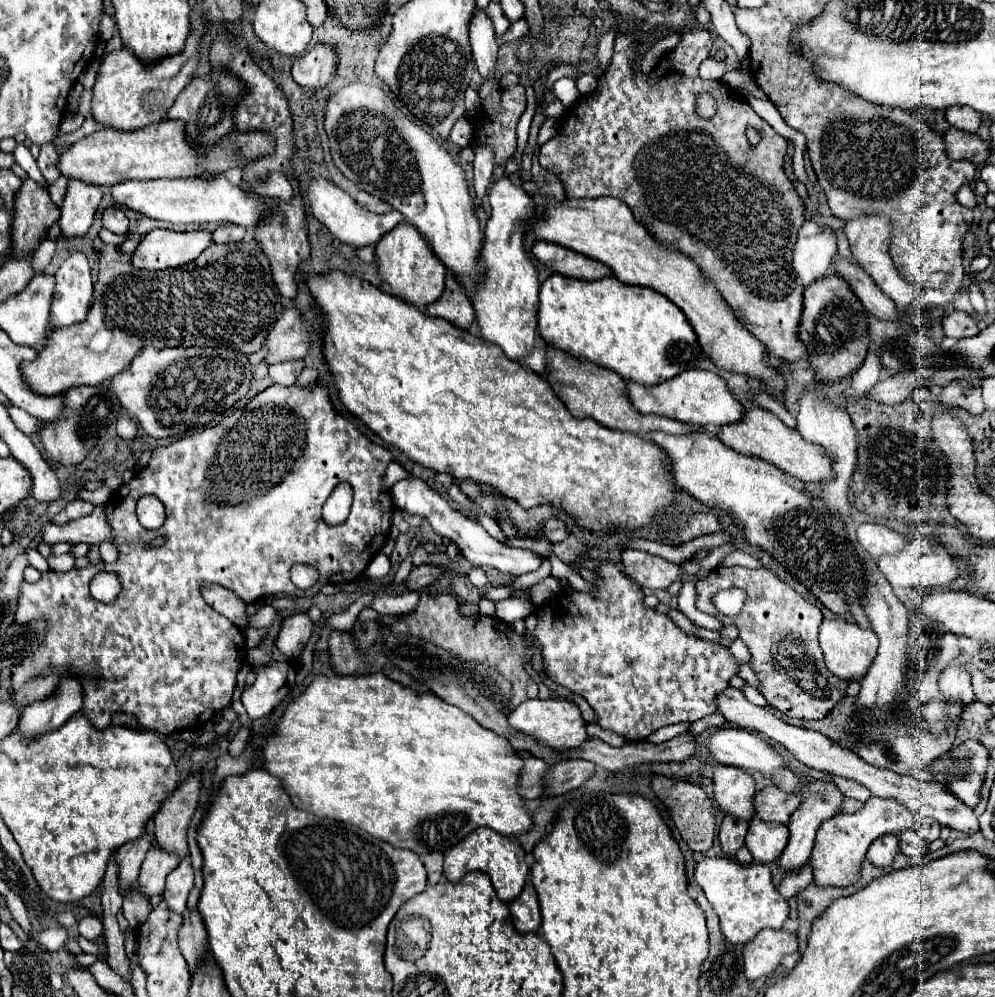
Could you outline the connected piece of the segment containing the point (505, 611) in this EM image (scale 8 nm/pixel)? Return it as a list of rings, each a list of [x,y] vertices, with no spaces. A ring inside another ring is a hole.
[[[517,596],[499,600],[499,602],[495,602],[495,610],[497,610],[495,616],[499,620],[503,620],[505,624],[513,624],[515,620],[523,620],[527,602],[529,602],[527,598],[517,598]]]

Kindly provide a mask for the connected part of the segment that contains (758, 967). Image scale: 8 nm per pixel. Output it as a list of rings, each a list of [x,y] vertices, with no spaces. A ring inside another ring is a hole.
[[[761,930],[751,942],[743,948],[745,976],[755,980],[759,976],[771,974],[785,954],[797,950],[797,934],[787,930]]]

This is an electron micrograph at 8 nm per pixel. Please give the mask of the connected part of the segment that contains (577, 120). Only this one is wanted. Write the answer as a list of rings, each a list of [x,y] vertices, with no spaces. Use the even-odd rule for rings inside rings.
[[[657,26],[651,34],[663,38],[671,32],[681,36],[679,44],[665,52],[649,74],[633,70],[637,44],[643,44],[641,36],[619,34],[615,38],[611,66],[599,78],[595,92],[581,96],[573,106],[565,108],[557,120],[557,134],[541,146],[539,164],[559,176],[569,200],[601,196],[623,200],[625,188],[629,188],[629,208],[635,218],[649,228],[659,242],[679,248],[699,264],[733,312],[737,312],[743,326],[767,346],[769,356],[799,362],[809,356],[805,344],[799,340],[805,288],[799,276],[793,280],[791,262],[797,232],[805,222],[805,206],[785,172],[787,140],[759,118],[737,90],[731,90],[721,80],[699,78],[699,64],[711,56],[713,46],[707,30]],[[701,92],[709,92],[717,100],[717,114],[711,120],[703,120],[695,114],[695,98]],[[747,126],[761,132],[763,138],[757,146],[747,142]]]

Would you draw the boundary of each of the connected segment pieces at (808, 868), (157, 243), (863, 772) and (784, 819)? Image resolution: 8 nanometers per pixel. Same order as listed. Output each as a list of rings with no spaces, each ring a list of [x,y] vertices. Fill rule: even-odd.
[[[805,864],[801,866],[799,870],[793,870],[793,872],[787,872],[779,884],[779,892],[785,896],[785,898],[791,898],[791,896],[797,896],[813,878],[813,866],[811,864]]]
[[[157,228],[145,236],[133,254],[133,268],[139,270],[167,270],[177,268],[189,262],[195,262],[197,256],[213,242],[211,232],[173,232]]]
[[[729,686],[727,690],[723,690],[723,694],[719,694],[715,698],[715,702],[719,704],[719,712],[725,716],[727,722],[739,724],[741,728],[757,730],[759,734],[767,736],[769,740],[775,740],[777,744],[785,746],[789,754],[793,754],[799,762],[803,762],[809,768],[823,770],[823,772],[829,772],[829,774],[837,774],[837,776],[845,776],[849,780],[855,780],[855,782],[867,786],[871,790],[871,794],[883,796],[883,798],[895,798],[901,804],[907,804],[907,808],[913,814],[935,818],[937,822],[941,822],[947,828],[953,828],[953,830],[959,830],[959,832],[965,832],[965,834],[979,832],[979,822],[977,822],[975,812],[971,808],[967,808],[963,802],[955,800],[955,796],[951,792],[947,792],[947,788],[943,788],[943,784],[933,784],[933,782],[925,784],[925,782],[915,780],[913,776],[899,776],[899,774],[895,774],[895,772],[891,772],[887,768],[877,768],[873,764],[867,764],[855,752],[851,752],[849,748],[843,748],[841,744],[833,742],[831,738],[823,736],[821,732],[805,730],[805,728],[793,726],[789,722],[783,722],[777,716],[773,716],[769,708],[751,704],[743,696],[743,692],[737,690],[737,688]]]
[[[765,786],[755,794],[755,810],[765,822],[789,824],[791,812],[799,806],[799,796],[787,794],[777,786]]]

